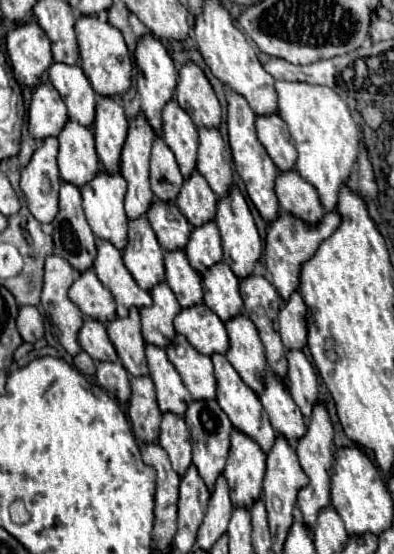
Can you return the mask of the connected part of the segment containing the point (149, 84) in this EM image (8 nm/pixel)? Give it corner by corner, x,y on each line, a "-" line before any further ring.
146,35
144,39
138,41
134,57
136,57
136,69
138,69
138,93
142,99
142,113
148,119
148,125
154,129
156,137
162,137
162,109
168,101
174,99
178,69
170,59
168,51
164,49
164,45
154,35

